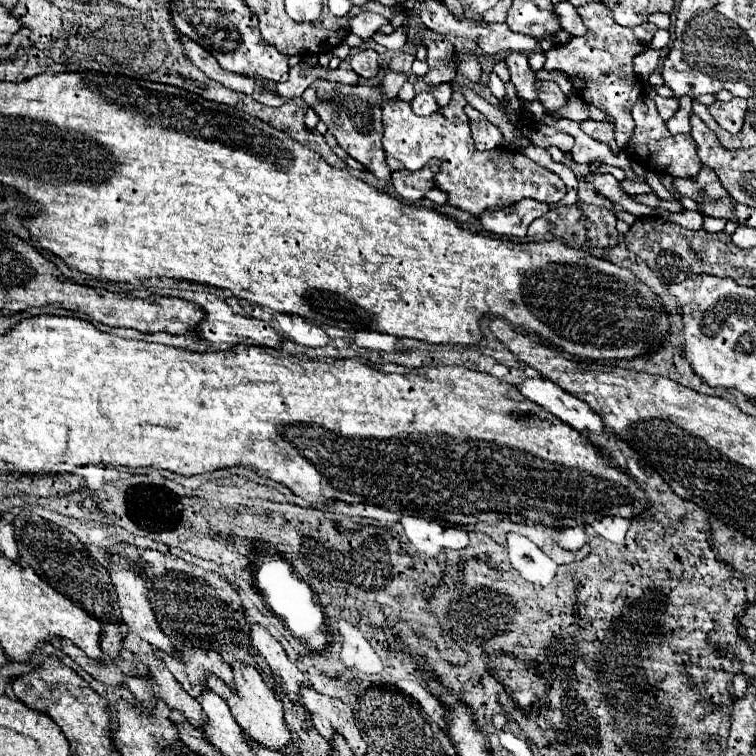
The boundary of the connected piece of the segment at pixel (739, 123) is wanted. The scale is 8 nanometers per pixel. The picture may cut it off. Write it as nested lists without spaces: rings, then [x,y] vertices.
[[[733,98],[731,102],[715,102],[709,106],[709,112],[723,130],[735,134],[743,128],[747,102],[743,98]]]

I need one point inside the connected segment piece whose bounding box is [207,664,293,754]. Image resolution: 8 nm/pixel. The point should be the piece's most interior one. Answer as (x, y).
(258, 711)

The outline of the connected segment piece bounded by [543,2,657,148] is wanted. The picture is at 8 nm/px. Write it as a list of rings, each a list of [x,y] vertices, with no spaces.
[[[561,2],[555,12],[559,14],[561,28],[567,30],[573,38],[567,44],[551,48],[547,52],[547,62],[543,68],[547,72],[559,70],[559,72],[567,74],[581,100],[611,114],[615,118],[615,140],[617,140],[619,148],[625,148],[633,134],[633,128],[635,128],[633,118],[631,118],[631,108],[643,90],[643,82],[633,72],[633,58],[651,46],[657,26],[651,22],[645,22],[635,28],[623,28],[613,20],[609,8],[605,8],[605,4],[597,4],[597,2],[589,2],[577,10],[569,2]]]

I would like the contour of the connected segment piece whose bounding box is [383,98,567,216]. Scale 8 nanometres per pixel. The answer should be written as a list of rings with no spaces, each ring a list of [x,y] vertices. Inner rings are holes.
[[[393,98],[383,106],[383,126],[385,152],[401,160],[407,170],[419,170],[431,158],[439,158],[441,170],[435,176],[435,186],[449,196],[449,206],[465,210],[473,216],[479,216],[485,210],[507,208],[523,198],[557,204],[567,194],[559,176],[541,168],[521,152],[511,152],[509,148],[493,148],[485,152],[475,150],[469,124],[451,124],[441,112],[433,112],[429,118],[417,116],[413,114],[409,102]]]

